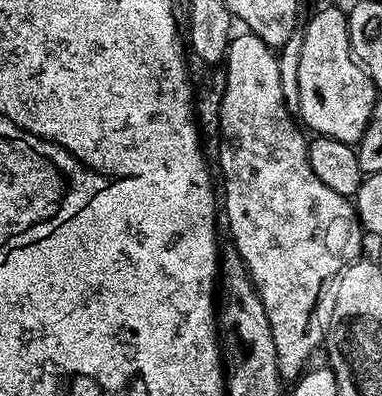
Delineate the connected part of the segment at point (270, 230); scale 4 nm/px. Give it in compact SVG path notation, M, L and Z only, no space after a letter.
M236 33L230 39L225 59L227 83L225 100L221 100L217 135L219 166L223 169L221 206L227 209L230 241L247 265L247 275L261 296L261 304L265 304L269 332L273 332L273 348L277 348L280 379L295 380L308 369L310 357L325 342L327 323L322 317L319 319L315 311L323 294L323 285L330 278L331 281L338 279L351 263L360 261L365 231L352 199L333 192L333 188L325 188L317 172L313 172L313 164L309 164L308 135L285 108L276 51L266 46L256 34L242 33Z

